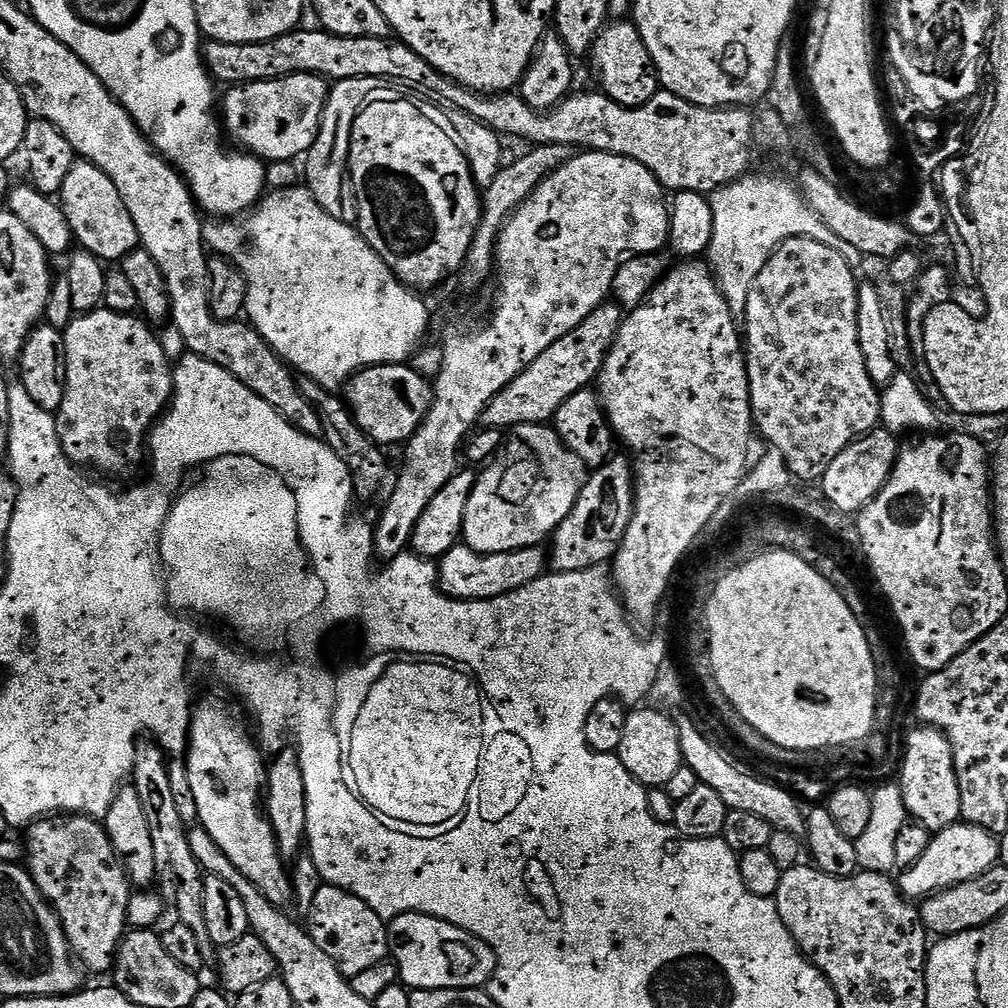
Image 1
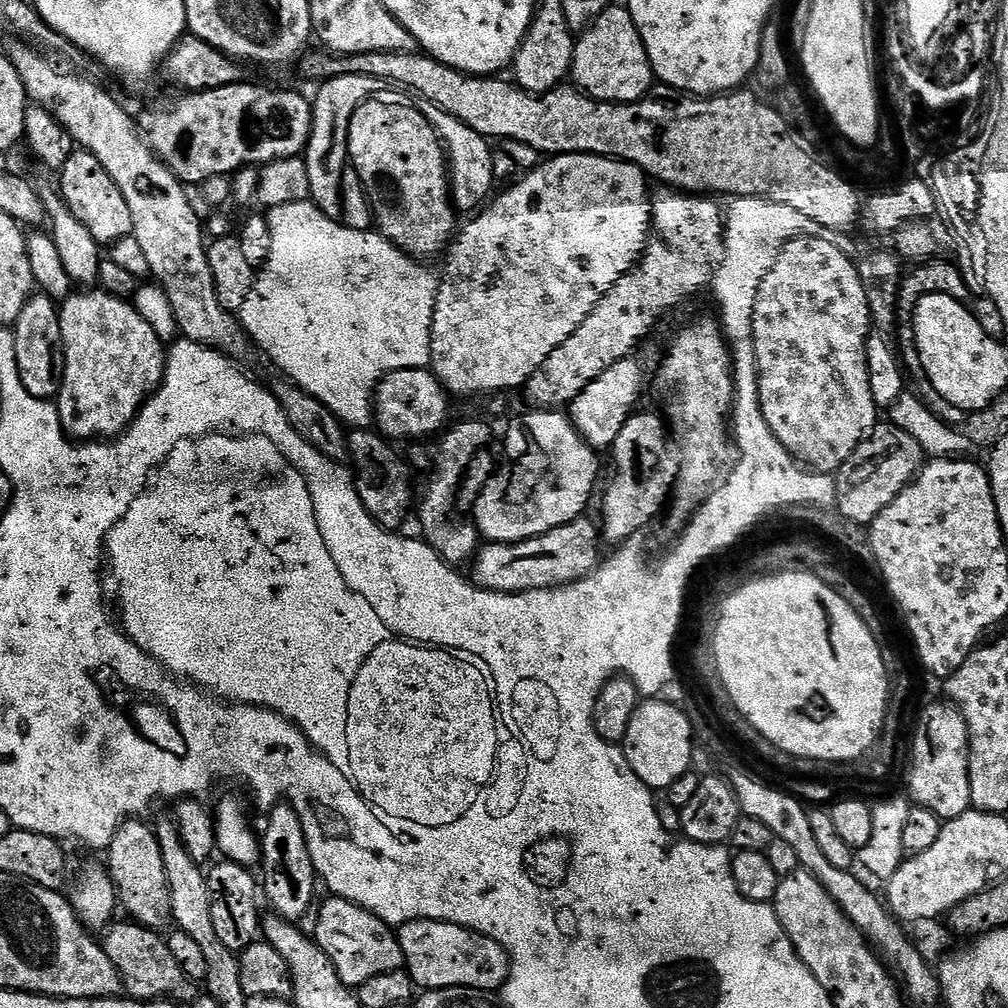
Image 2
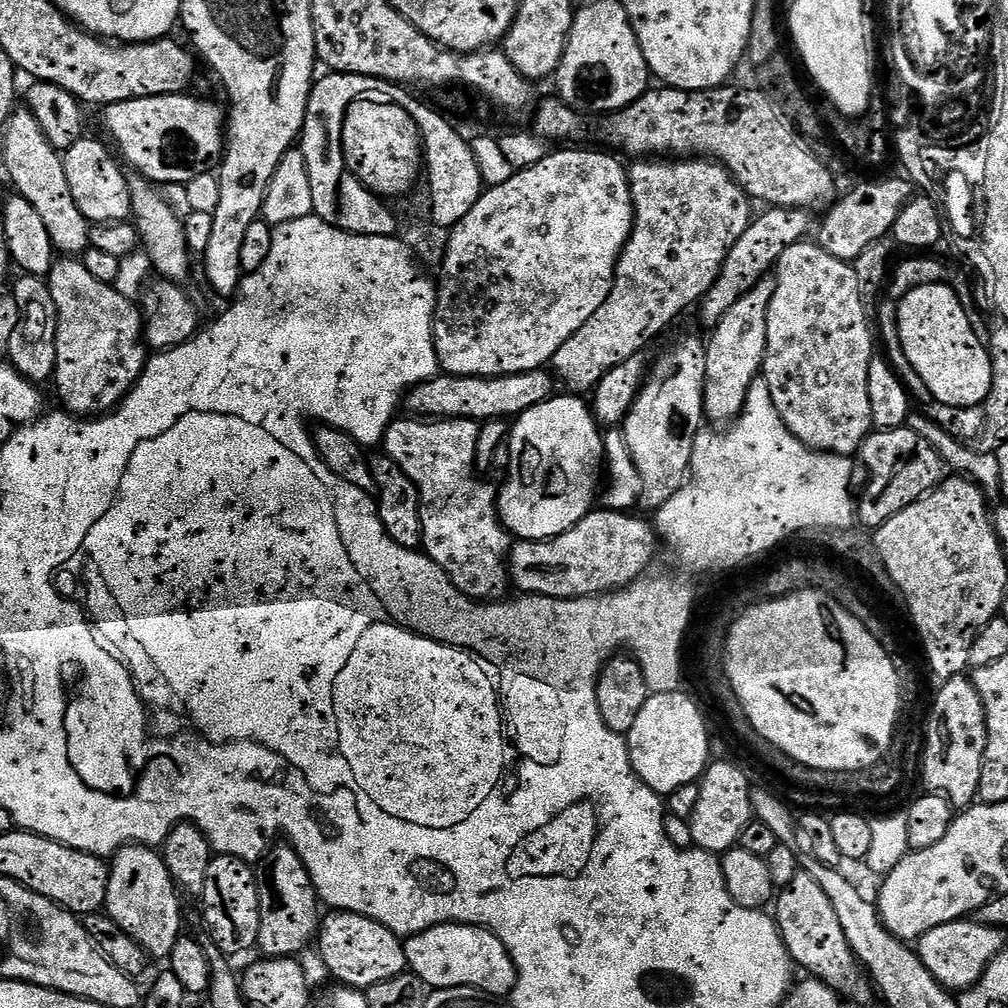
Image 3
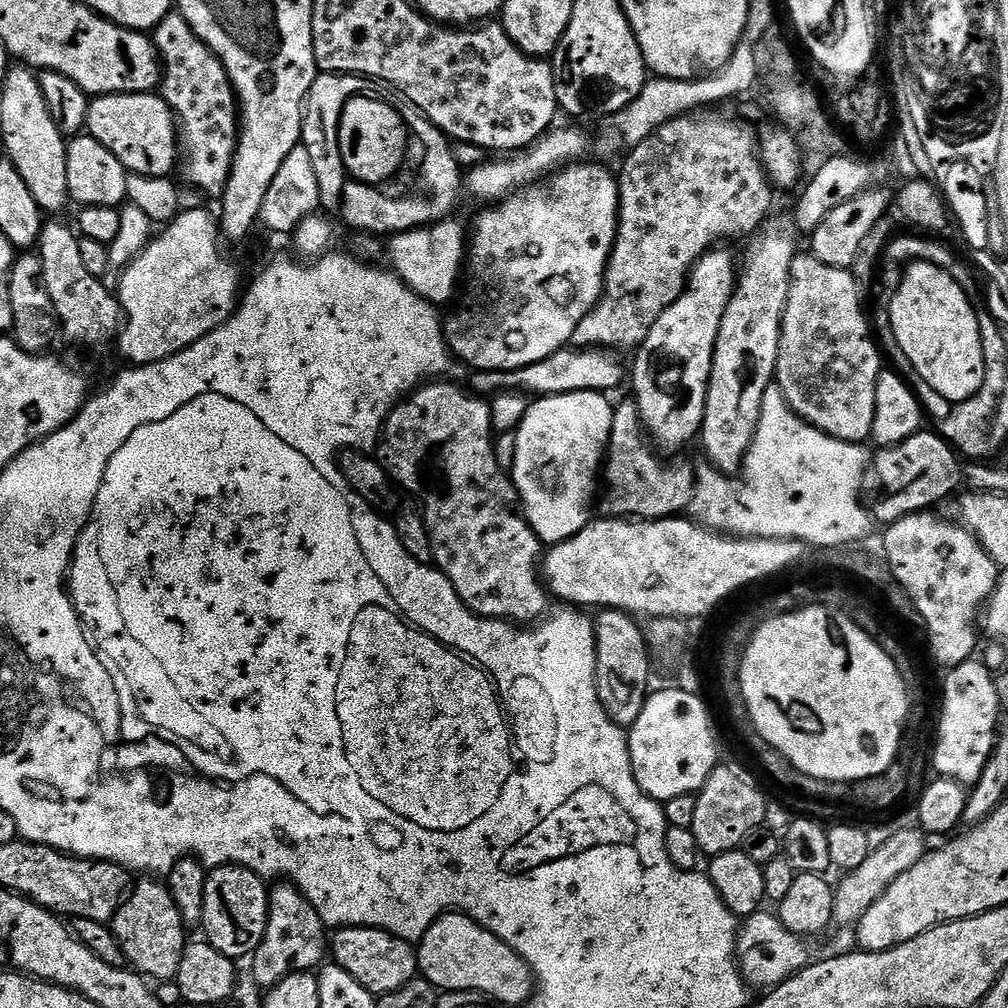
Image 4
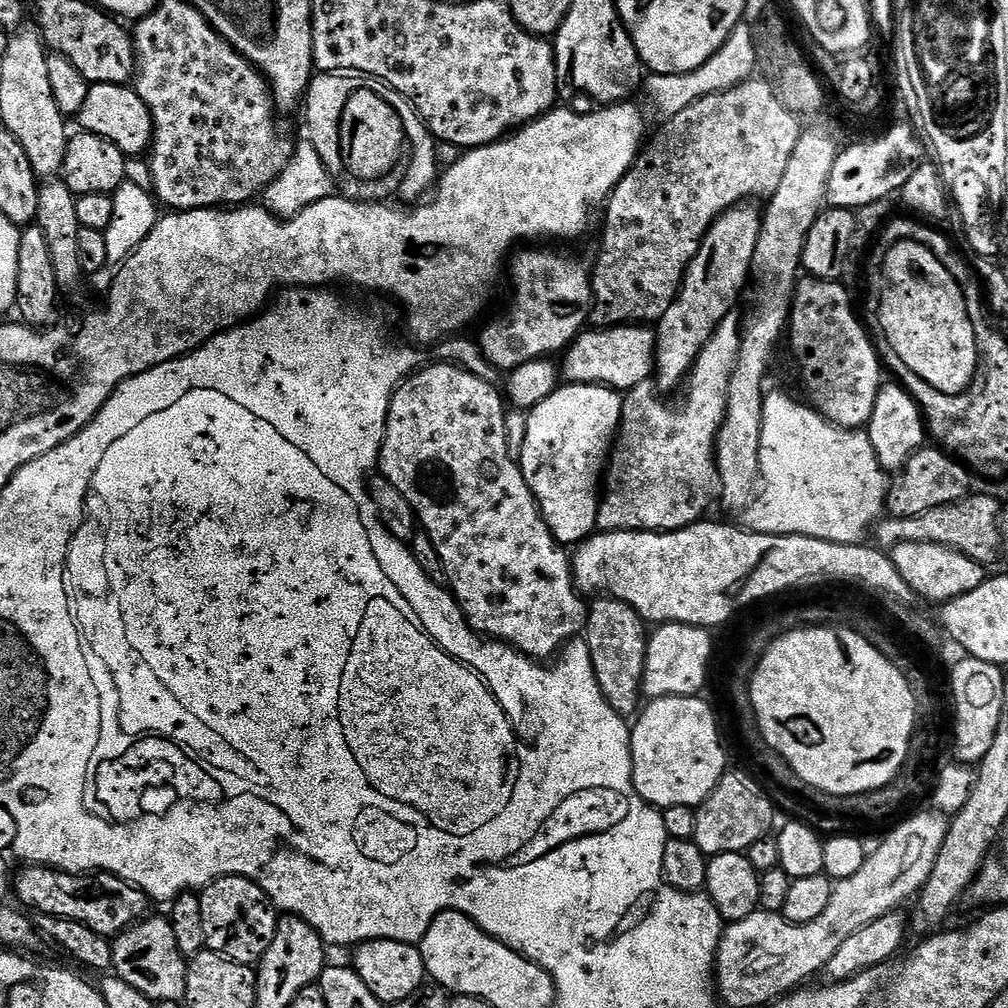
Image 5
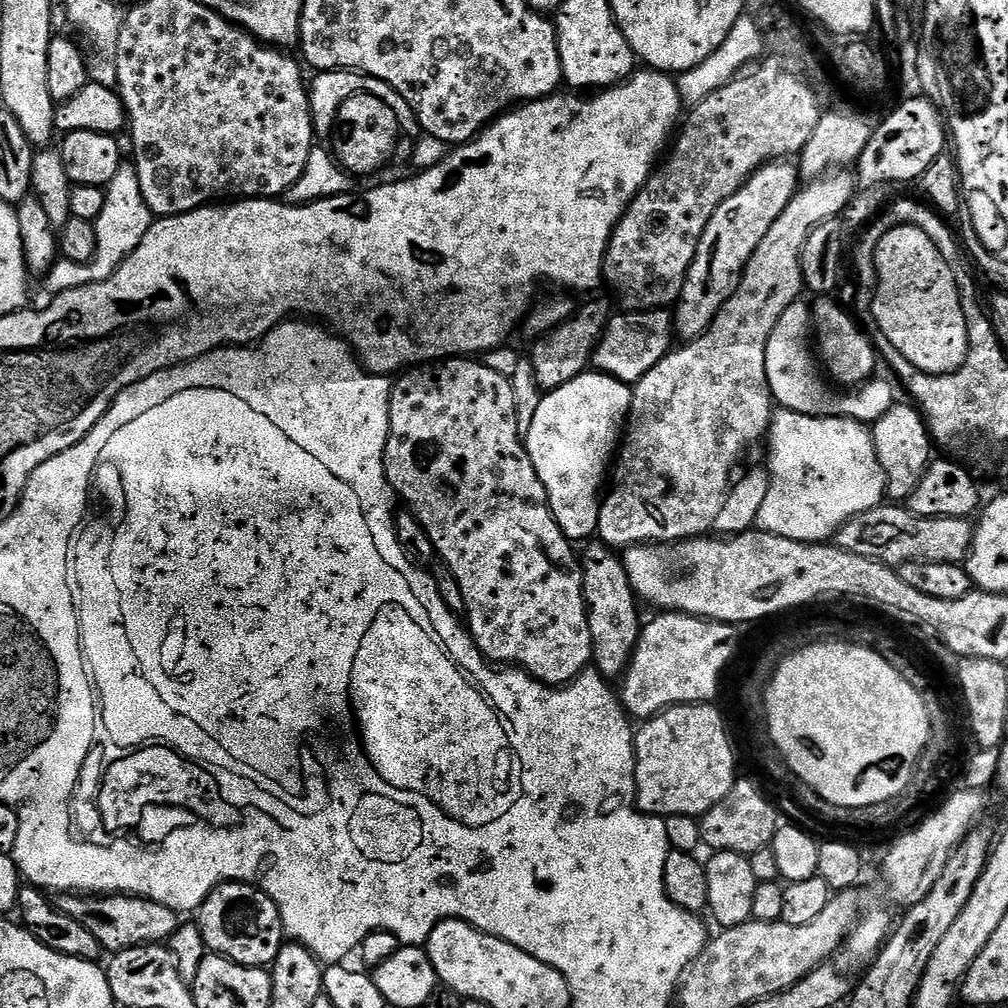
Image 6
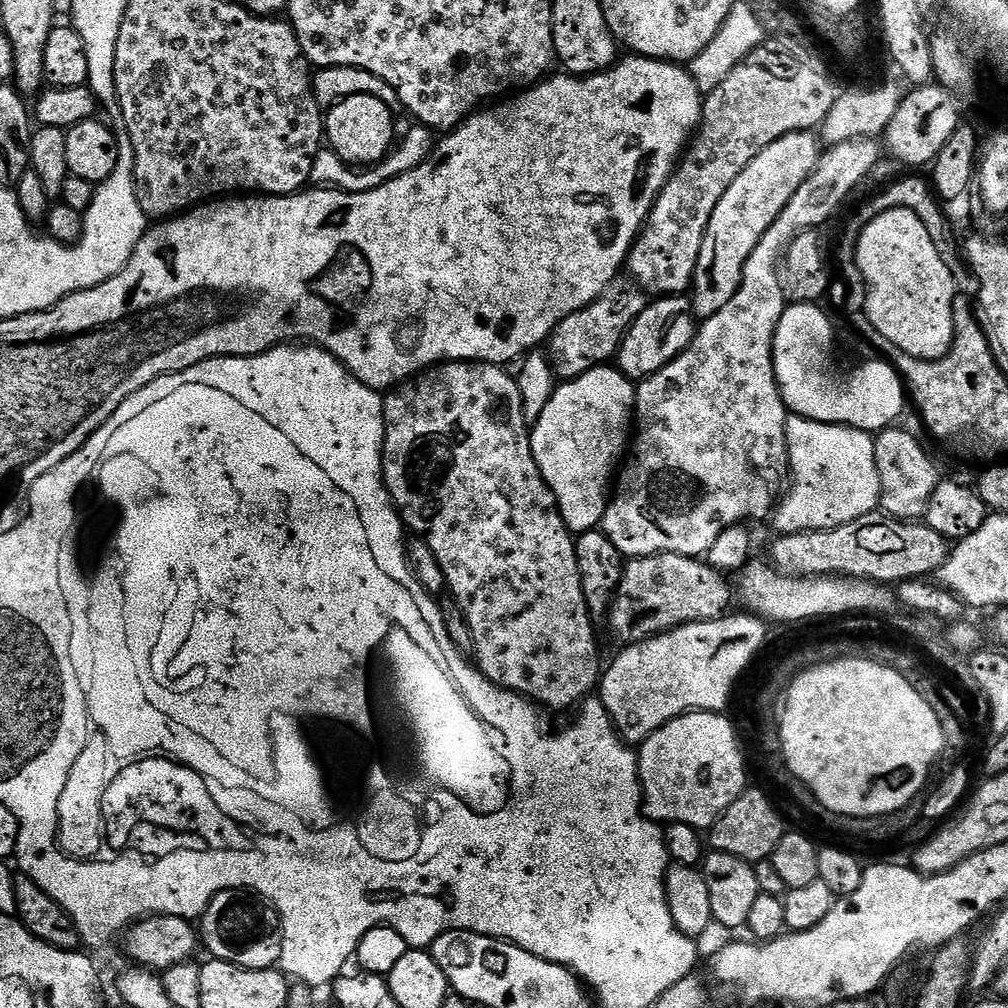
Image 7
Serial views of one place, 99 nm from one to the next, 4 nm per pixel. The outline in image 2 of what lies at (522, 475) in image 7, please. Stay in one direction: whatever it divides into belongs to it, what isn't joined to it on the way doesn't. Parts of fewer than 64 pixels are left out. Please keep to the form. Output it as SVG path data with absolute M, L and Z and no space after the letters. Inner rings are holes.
M464 420L461 424L455 424L453 423L435 441L437 444L429 450L428 456L424 452L417 454L415 467L424 468L428 464L428 485L424 488L424 501L421 504L419 501L418 504L420 528L424 531L423 539L450 566L461 566L460 564L464 563L467 565L475 557L481 547L482 537L475 523L468 521L467 524L464 520L448 519L451 518L452 511L457 511L460 481L464 479L466 470L470 466L470 458L474 458L489 447L488 443L492 440L492 428L480 420Z

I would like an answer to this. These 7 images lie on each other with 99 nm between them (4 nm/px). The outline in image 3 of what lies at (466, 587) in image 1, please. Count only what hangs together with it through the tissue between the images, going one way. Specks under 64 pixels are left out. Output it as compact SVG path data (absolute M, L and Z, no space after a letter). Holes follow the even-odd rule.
M593 510L583 516L573 528L558 534L552 540L520 540L513 543L508 554L508 574L513 585L520 587L521 593L529 596L549 596L573 600L579 596L603 596L605 592L615 592L618 588L625 588L633 584L641 574L649 571L652 559L656 556L658 537L653 525L648 524L636 514L610 512L607 510Z

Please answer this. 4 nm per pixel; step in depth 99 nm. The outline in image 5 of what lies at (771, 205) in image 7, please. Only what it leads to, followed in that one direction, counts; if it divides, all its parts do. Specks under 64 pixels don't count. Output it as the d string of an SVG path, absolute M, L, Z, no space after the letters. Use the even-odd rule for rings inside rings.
M748 202L741 203L735 208L723 212L721 216L710 226L710 230L700 243L698 254L688 265L688 271L684 274L684 283L680 285L680 293L676 300L666 310L666 314L658 322L655 329L656 334L656 366L654 369L654 383L661 393L672 394L676 387L688 379L698 354L706 346L706 342L714 334L716 327L723 322L724 317L733 311L736 299L748 280L748 275L754 272L754 261L756 258L756 247L758 246L758 234L760 233L761 209L751 208L753 205Z

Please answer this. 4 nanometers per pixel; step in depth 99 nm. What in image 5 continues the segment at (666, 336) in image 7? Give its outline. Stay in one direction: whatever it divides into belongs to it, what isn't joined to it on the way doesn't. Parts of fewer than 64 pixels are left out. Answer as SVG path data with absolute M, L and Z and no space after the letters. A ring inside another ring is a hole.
M618 324L614 328L593 327L592 332L588 331L581 331L563 353L562 376L567 383L602 384L606 388L627 390L653 375L656 334L651 327L644 324Z

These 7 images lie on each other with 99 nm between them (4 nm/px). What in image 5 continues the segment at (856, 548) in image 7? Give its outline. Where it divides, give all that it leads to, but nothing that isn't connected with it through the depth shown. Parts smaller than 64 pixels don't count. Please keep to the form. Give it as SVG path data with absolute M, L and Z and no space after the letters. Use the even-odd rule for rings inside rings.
M969 494L964 499L926 510L910 518L888 516L875 525L875 543L881 549L891 550L900 544L941 544L962 553L966 558L978 564L991 566L1000 552L1000 518L1002 518L1001 501L995 495L975 496Z

